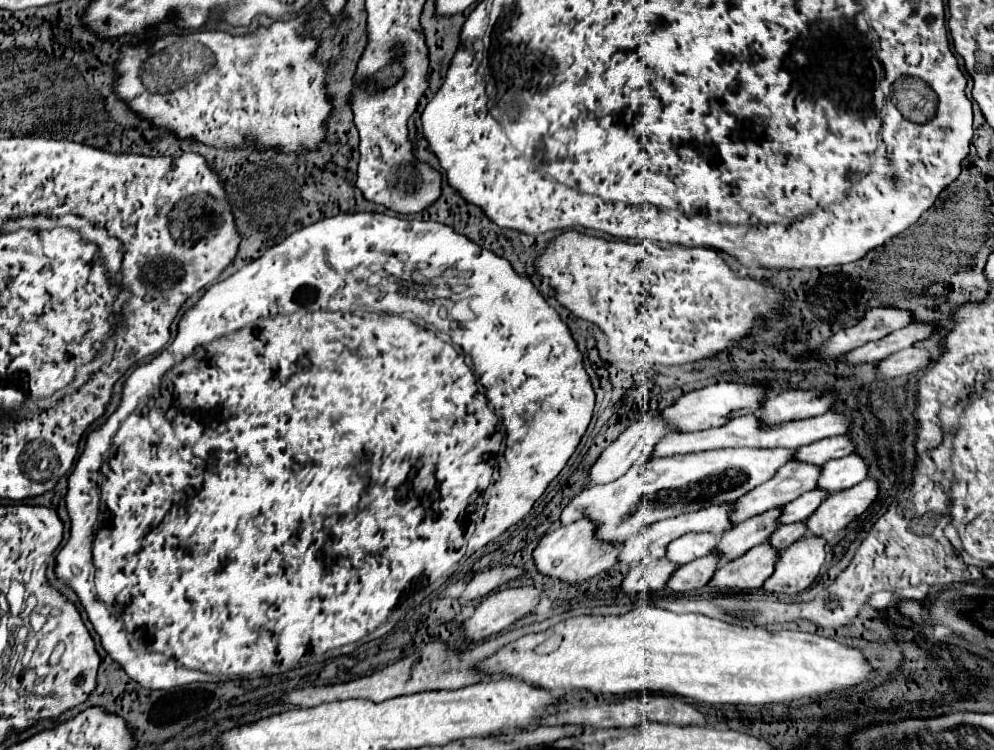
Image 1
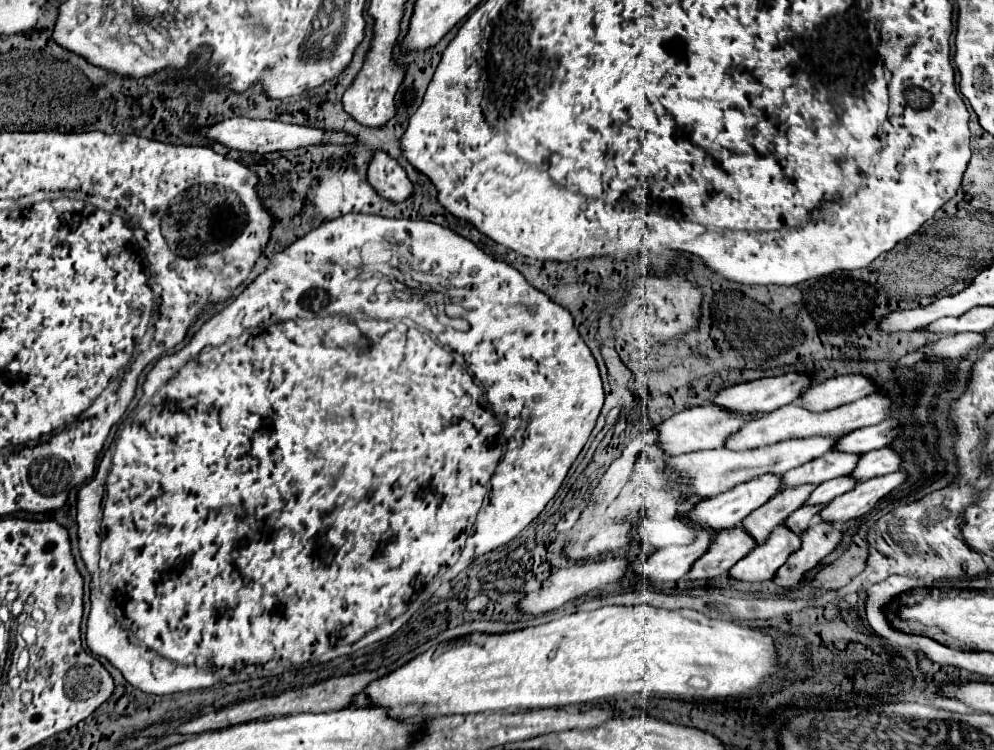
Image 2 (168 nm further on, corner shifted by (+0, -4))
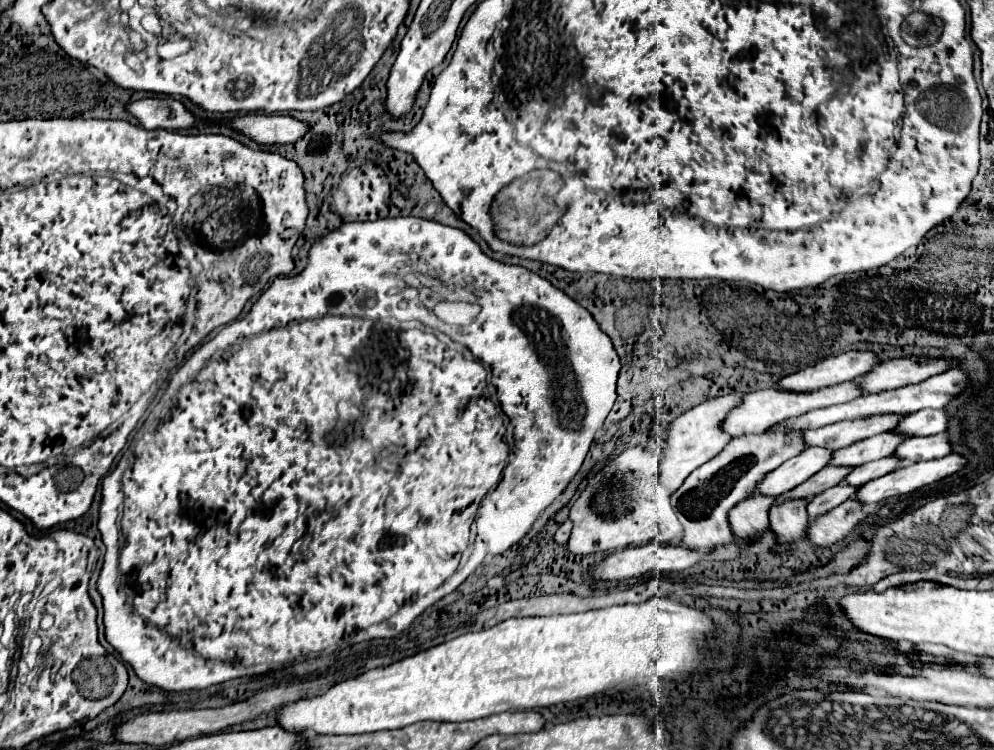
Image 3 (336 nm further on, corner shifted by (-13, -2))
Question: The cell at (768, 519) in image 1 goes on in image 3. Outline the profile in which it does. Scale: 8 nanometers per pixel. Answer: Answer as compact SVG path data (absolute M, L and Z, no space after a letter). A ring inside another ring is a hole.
M824 467L820 473L812 475L802 485L798 485L792 491L780 495L774 501L774 505L782 505L782 503L794 501L794 499L808 499L810 501L814 495L818 495L818 493L830 489L830 487L836 487L838 483L842 483L848 473L850 473L850 469L844 469L844 467Z

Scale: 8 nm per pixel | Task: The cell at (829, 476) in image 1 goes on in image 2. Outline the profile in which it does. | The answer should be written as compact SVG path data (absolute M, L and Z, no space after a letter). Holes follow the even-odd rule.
M883 447L883 449L863 453L851 475L859 481L865 481L865 479L873 479L879 475L895 473L901 469L901 465L903 465L901 455L891 447Z

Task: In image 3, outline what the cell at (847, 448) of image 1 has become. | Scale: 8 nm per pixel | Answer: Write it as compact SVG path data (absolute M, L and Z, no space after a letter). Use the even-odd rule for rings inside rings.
M922 409L916 413L910 413L898 421L898 425L892 429L896 435L908 435L908 437L918 437L918 435L936 435L946 431L948 417L942 409Z

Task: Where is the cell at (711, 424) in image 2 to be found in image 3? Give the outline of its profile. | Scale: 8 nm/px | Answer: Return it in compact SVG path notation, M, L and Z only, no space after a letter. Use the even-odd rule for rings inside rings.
M856 381L854 383L840 383L834 387L826 387L826 389L818 389L812 393L784 393L776 387L772 389L764 389L764 391L752 391L742 395L740 403L736 407L732 407L726 415L726 419L722 421L722 429L726 435L734 437L742 437L742 435L750 435L750 433L762 433L764 429L772 427L774 423L780 423L788 417L796 417L800 413L808 413L812 409L820 409L820 407L830 407L836 403L844 403L844 401L852 401L860 395L860 391L856 389Z

